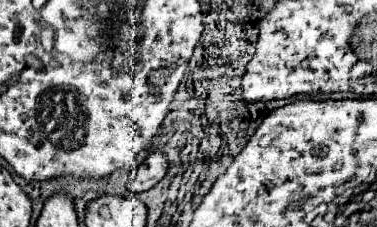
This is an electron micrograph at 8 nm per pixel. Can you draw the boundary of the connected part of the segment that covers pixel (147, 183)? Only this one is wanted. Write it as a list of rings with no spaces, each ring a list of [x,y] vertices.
[[[153,152],[145,158],[143,164],[137,166],[137,170],[131,174],[129,180],[129,190],[133,194],[139,194],[143,190],[153,188],[167,172],[167,156],[163,152]]]

